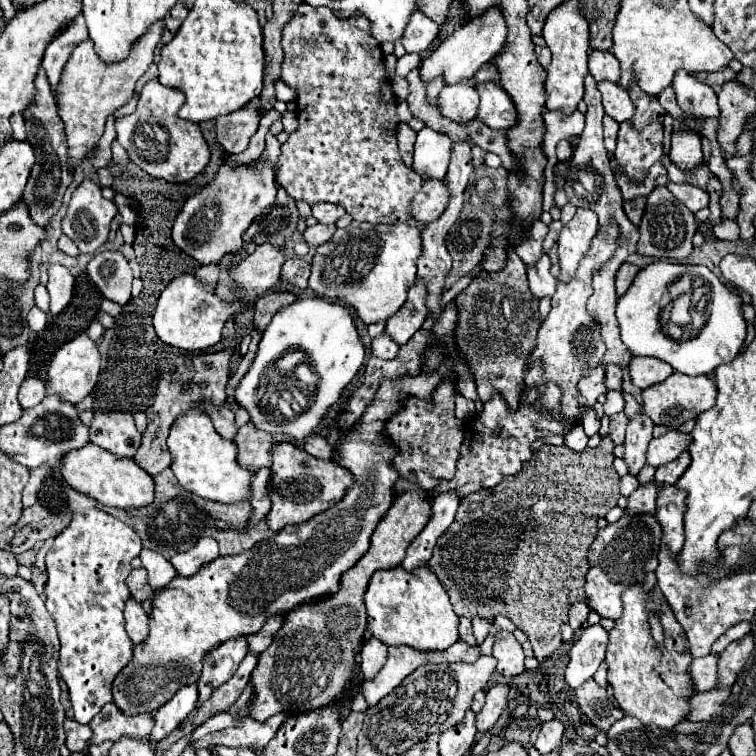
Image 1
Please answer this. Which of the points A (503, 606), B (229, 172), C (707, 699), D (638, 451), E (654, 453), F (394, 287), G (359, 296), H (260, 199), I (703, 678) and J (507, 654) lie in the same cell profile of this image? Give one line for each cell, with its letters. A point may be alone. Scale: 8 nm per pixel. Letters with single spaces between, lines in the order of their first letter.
A
B H
C
D
E
F G
I
J

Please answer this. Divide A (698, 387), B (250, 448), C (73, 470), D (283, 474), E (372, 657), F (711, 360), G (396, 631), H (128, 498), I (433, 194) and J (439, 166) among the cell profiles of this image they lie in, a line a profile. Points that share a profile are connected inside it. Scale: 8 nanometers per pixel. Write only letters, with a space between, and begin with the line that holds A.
A
B
C H
D
E
F
G
I
J

